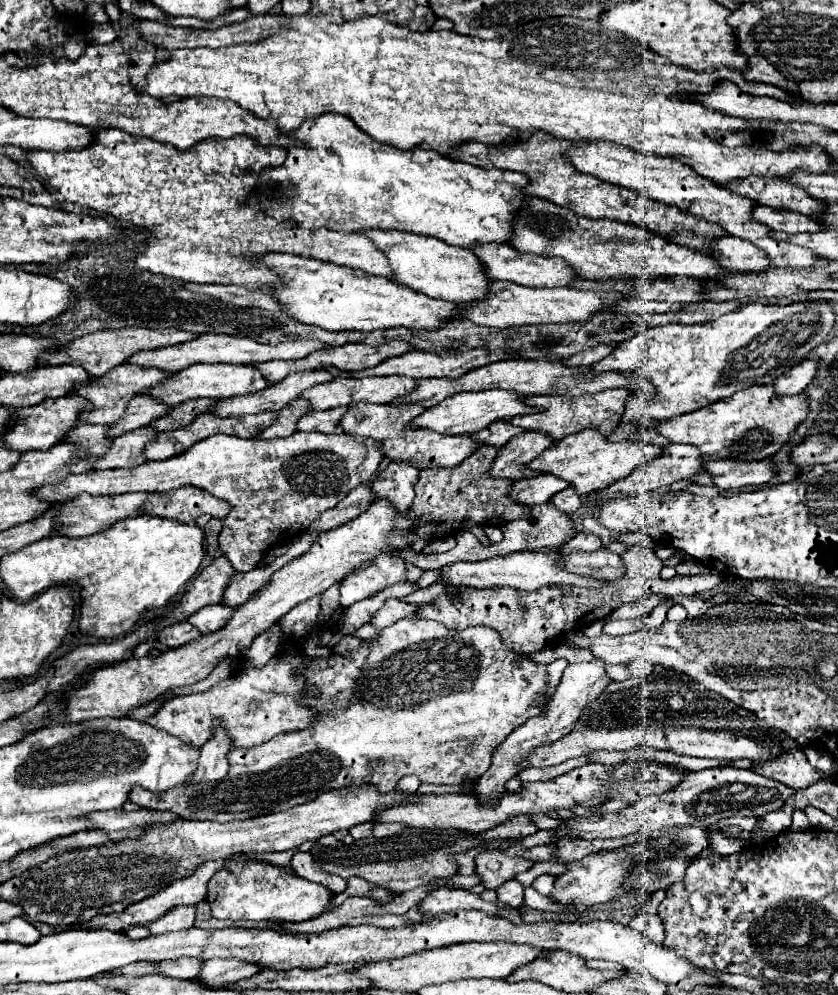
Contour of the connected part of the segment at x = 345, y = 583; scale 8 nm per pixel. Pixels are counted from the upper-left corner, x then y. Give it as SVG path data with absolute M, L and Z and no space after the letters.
M379 554L369 564L363 564L363 568L357 568L357 572L351 572L341 580L340 604L347 608L357 600L377 594L385 586L401 582L403 576L405 576L403 560Z

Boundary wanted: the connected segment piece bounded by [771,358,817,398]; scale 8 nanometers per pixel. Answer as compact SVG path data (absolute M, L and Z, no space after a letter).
M803 360L801 364L789 368L785 374L781 374L771 386L775 390L775 396L795 396L801 394L805 390L805 386L809 384L809 380L813 380L813 372L817 372L815 368L817 360Z

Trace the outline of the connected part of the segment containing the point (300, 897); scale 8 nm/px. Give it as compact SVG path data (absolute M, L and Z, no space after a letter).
M227 862L211 880L207 902L221 920L287 920L301 922L325 914L333 892L323 884L309 882L271 862Z

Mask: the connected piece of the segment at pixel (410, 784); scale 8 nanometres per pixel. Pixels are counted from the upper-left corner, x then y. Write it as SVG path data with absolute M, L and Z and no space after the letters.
M414 775L405 776L398 782L394 790L408 794L415 794L418 791L420 784L421 782L416 776Z

